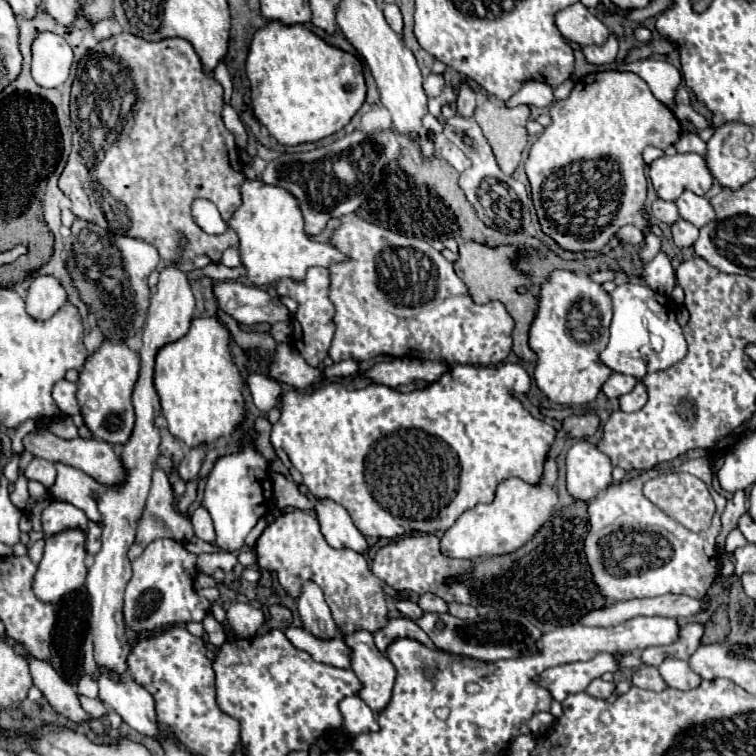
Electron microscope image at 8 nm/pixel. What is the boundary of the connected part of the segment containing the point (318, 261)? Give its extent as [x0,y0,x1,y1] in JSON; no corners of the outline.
[228,180,342,286]

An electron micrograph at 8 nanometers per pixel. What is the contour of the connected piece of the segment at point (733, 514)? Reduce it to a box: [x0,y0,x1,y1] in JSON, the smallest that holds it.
[718,490,748,548]

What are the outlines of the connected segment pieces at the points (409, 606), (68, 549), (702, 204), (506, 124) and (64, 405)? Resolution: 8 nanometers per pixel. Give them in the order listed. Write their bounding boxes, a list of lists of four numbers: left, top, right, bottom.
[[396,600,424,620],[32,530,86,604],[676,190,716,228],[474,98,530,176],[54,380,80,416]]

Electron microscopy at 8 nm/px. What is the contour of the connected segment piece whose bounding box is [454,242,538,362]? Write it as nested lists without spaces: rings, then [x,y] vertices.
[[[462,242],[458,252],[460,252],[460,260],[454,262],[454,270],[464,280],[464,284],[468,286],[470,298],[476,304],[500,300],[514,320],[514,330],[512,330],[512,342],[514,342],[512,350],[514,350],[514,354],[524,362],[534,362],[536,354],[528,346],[528,330],[530,330],[530,322],[534,320],[538,284],[530,282],[528,276],[524,276],[524,274],[520,274],[518,270],[512,268],[512,260],[518,256],[518,250],[514,246],[490,248],[486,244],[478,244],[478,242]]]

